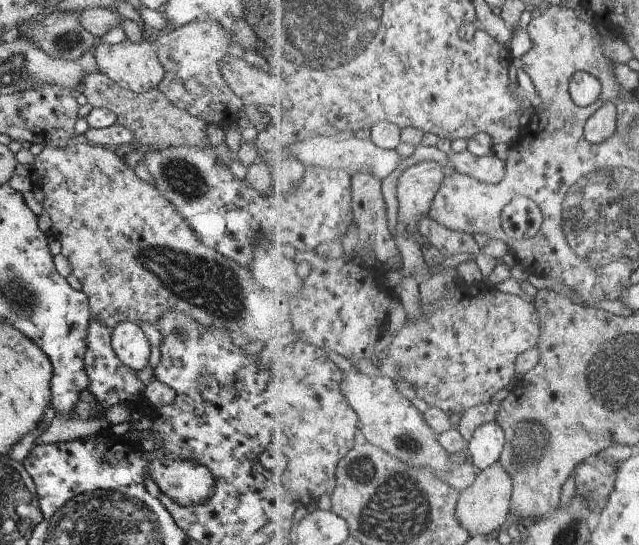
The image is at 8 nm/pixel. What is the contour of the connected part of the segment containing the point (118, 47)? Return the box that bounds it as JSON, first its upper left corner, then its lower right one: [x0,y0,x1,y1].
[93,36,164,93]

